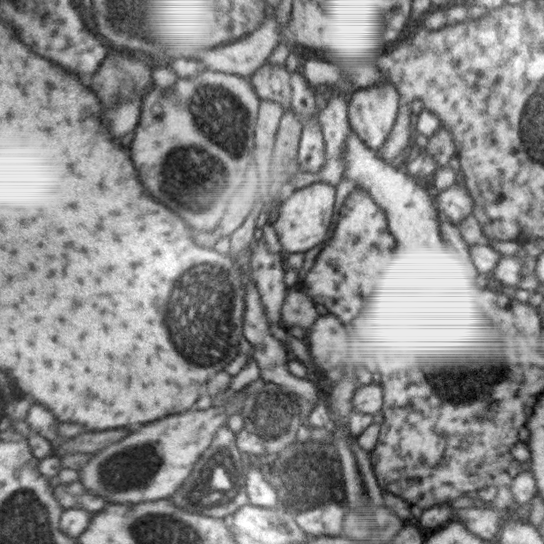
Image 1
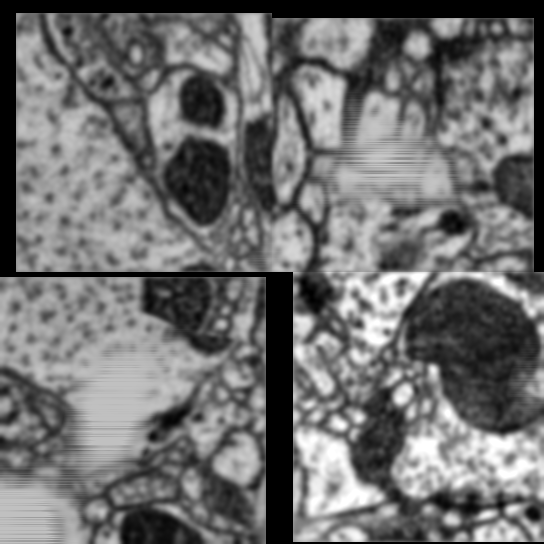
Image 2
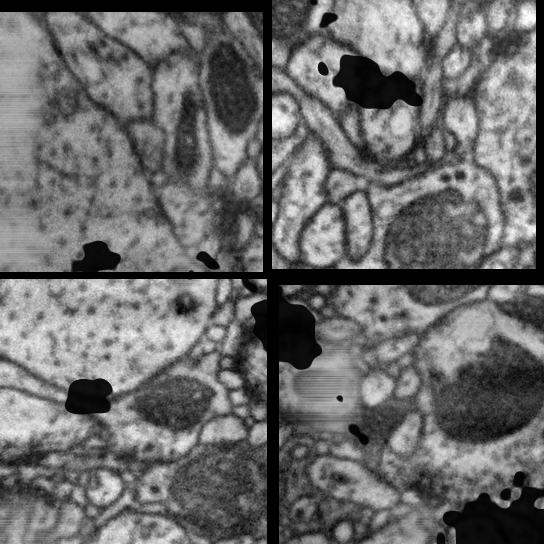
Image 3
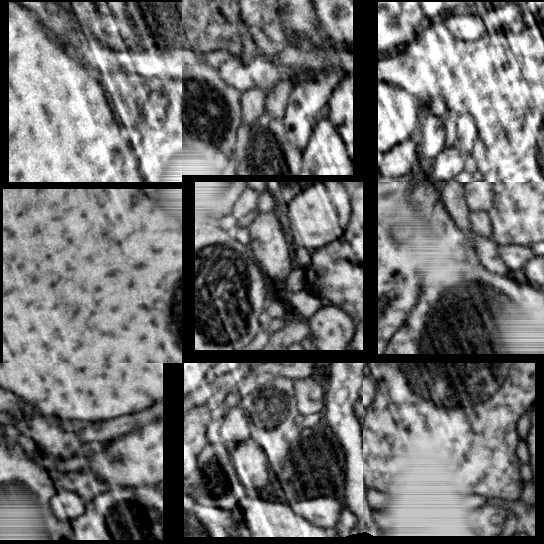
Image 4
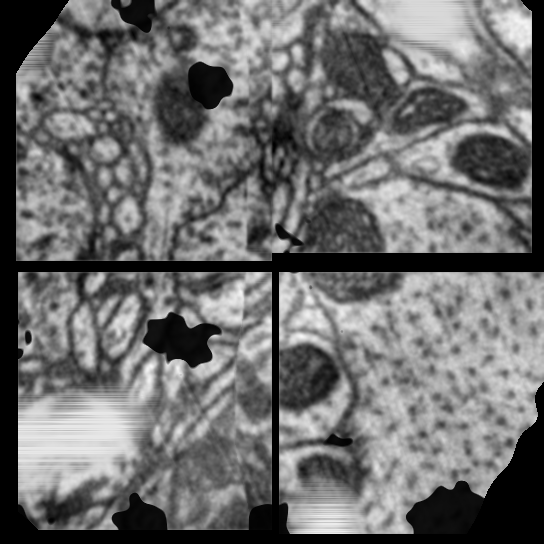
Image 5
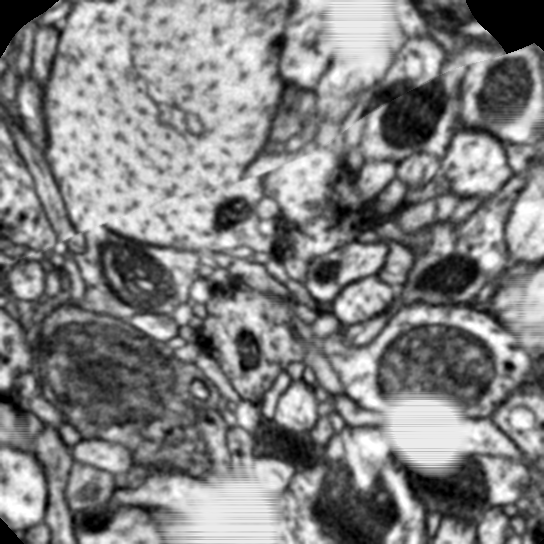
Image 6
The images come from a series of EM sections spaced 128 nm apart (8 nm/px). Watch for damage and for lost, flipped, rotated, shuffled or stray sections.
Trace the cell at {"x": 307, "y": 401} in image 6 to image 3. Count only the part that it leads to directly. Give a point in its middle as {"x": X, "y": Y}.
{"x": 378, "y": 387}

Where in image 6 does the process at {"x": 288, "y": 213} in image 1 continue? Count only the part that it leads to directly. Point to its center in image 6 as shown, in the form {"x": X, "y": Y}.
{"x": 368, "y": 298}

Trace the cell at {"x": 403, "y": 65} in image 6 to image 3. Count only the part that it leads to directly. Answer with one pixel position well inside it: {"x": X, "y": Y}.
{"x": 236, "y": 97}

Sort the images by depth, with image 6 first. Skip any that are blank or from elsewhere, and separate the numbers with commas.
6, 3, 2, 4, 1, 5

